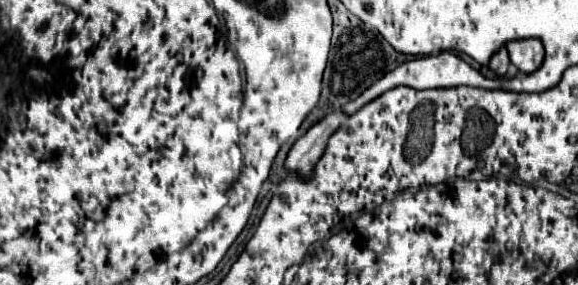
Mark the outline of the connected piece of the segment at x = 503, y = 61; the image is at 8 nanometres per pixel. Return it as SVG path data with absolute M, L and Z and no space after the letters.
M501 49L499 53L495 53L493 55L493 59L491 59L491 63L489 63L489 69L497 75L497 77L503 77L505 73L507 73L507 69L509 69L509 53L507 53L507 49Z

